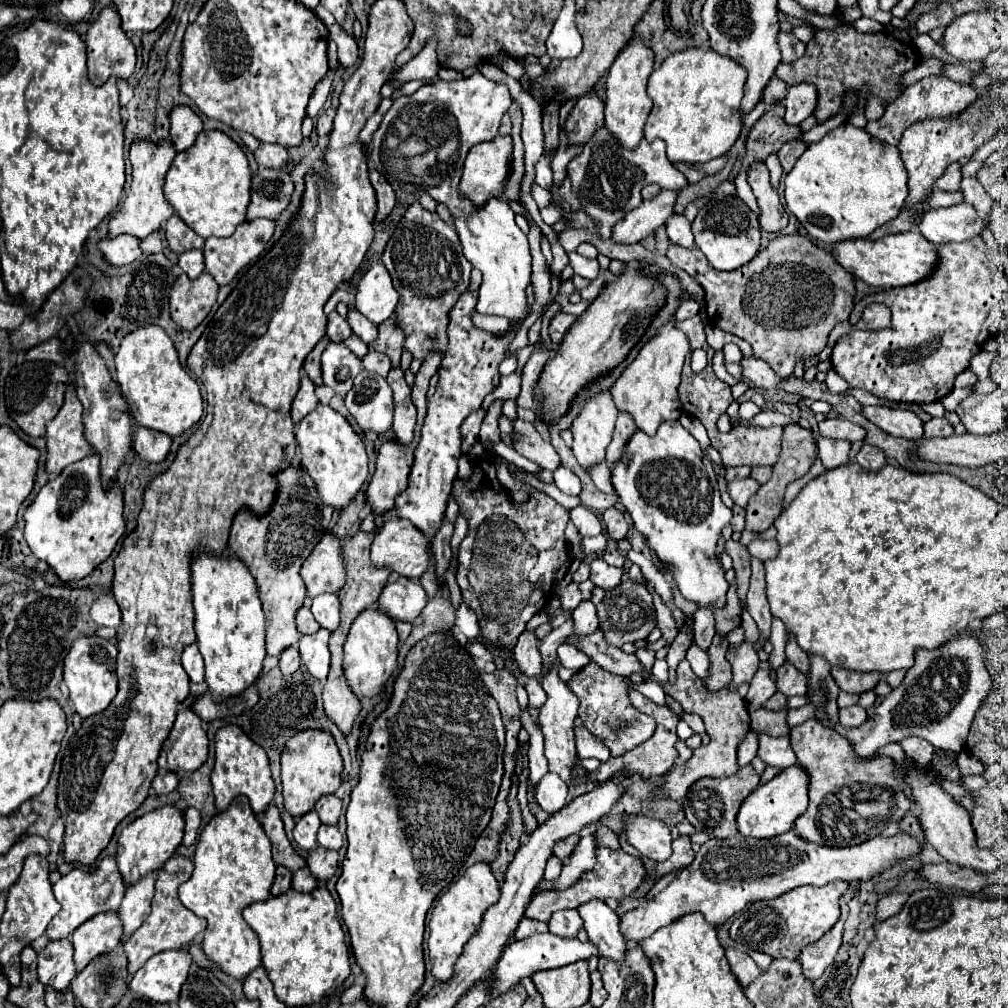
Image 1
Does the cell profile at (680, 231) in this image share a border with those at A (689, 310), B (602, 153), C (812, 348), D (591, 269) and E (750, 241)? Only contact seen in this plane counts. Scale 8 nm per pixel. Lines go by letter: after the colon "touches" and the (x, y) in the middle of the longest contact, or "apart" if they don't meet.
A: apart
B: apart
C: touches (683, 246)
D: apart
E: touches (692, 234)

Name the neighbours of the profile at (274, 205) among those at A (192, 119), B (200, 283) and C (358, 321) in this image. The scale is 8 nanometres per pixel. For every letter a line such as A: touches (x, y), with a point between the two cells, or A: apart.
A: touches (250, 196)
B: apart
C: apart

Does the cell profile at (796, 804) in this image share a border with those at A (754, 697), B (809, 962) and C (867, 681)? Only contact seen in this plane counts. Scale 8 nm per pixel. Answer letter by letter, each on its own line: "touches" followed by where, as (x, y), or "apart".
A: apart
B: apart
C: apart

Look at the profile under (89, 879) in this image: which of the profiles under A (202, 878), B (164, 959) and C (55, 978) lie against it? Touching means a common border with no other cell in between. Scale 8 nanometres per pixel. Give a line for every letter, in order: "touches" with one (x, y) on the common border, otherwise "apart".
A: apart
B: apart
C: touches (59, 938)

